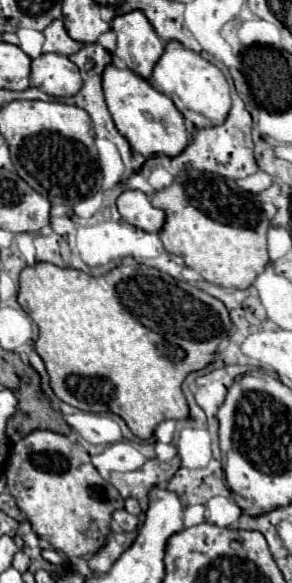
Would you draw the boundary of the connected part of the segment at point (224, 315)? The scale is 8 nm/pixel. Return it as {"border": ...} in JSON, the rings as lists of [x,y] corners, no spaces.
{"border":[[[39,262],[35,266],[27,266],[21,272],[21,290],[19,290],[19,304],[25,312],[29,312],[29,316],[33,318],[33,322],[39,326],[39,338],[35,342],[35,348],[39,352],[39,356],[43,358],[47,372],[51,376],[51,388],[53,392],[69,406],[75,406],[79,410],[87,410],[87,412],[113,412],[117,416],[121,416],[129,430],[141,438],[141,440],[149,440],[153,436],[153,430],[159,422],[163,420],[181,420],[181,418],[189,418],[189,404],[183,396],[181,384],[187,378],[187,374],[203,370],[205,366],[209,366],[211,362],[215,362],[215,352],[219,342],[227,336],[227,330],[233,326],[229,312],[225,308],[225,304],[213,296],[209,296],[207,292],[187,284],[187,282],[179,282],[175,278],[171,278],[169,274],[143,266],[143,264],[131,264],[131,266],[117,266],[115,270],[111,270],[109,274],[101,276],[101,278],[93,278],[87,276],[81,270],[71,270],[71,268],[59,268],[55,264],[47,264],[47,262]]]}

